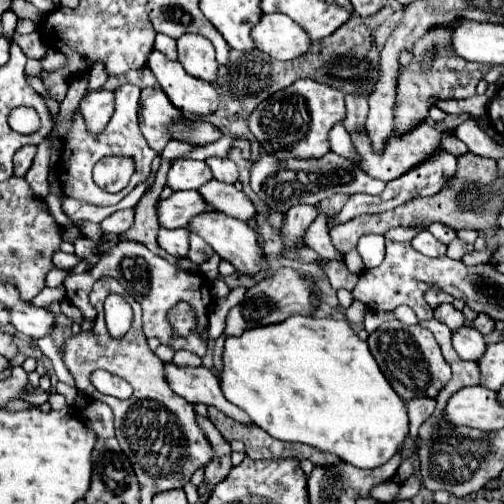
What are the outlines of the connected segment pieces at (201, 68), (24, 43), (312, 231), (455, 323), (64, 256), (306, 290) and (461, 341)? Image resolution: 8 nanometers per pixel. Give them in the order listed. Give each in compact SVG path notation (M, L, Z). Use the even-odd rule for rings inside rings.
M183 35L177 39L179 49L179 63L183 69L201 81L213 83L217 79L217 61L215 51L207 39L201 35Z
M33 31L33 33L29 33L29 35L19 35L19 33L15 33L13 35L13 41L15 43L19 43L19 47L23 49L23 53L27 55L27 57L31 57L31 59L43 59L45 57L45 53L47 53L47 43L43 41L43 37L37 33L37 31Z
M319 215L315 223L307 229L307 247L315 249L323 259L331 259L331 255L337 255L331 239L329 239L329 227L327 219Z
M443 305L439 309L435 309L435 319L439 319L441 323L445 323L451 331L459 329L465 325L465 319L463 319L463 313L457 311L453 305Z
M57 251L57 253L53 255L53 263L55 263L55 267L59 267L59 269L73 269L73 267L77 267L79 259L77 259L77 255L69 255L69 253Z
M279 269L273 277L265 277L261 279L257 285L253 285L251 289L247 289L245 299L233 307L227 315L227 323L225 323L225 337L239 337L243 335L243 331L253 329L253 327L261 327L261 325L273 325L273 323L281 323L285 319L289 319L291 315L307 315L313 311L311 307L311 291L315 289L315 285L309 281L309 277L301 275L299 271L293 269Z
M465 325L463 329L455 331L453 347L463 361L479 361L485 355L487 343L479 331L471 331L471 327Z

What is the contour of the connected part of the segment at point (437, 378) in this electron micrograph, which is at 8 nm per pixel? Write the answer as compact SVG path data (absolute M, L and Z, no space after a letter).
M401 321L383 323L369 335L367 345L369 345L375 361L379 363L383 375L391 383L391 387L405 401L411 401L415 397L437 399L439 391L451 379L451 367L443 359L435 337L431 335L429 329L425 329L421 325L405 325Z

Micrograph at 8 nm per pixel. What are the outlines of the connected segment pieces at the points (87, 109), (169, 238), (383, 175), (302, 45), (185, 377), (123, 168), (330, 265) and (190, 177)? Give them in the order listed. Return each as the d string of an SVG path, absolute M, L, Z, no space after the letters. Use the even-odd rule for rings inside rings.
M105 89L91 91L81 99L79 109L83 111L83 119L91 133L103 131L103 127L109 123L115 111L115 95L113 91L105 91Z
M159 229L157 243L173 257L187 257L189 251L189 231L187 229Z
M421 123L415 131L409 131L407 135L403 137L391 137L391 141L387 143L387 151L383 151L381 155L373 153L371 151L371 145L369 145L369 139L365 133L353 133L353 145L355 149L361 153L361 163L357 163L359 167L363 167L363 171L367 171L371 177L375 179L381 179L381 181L393 181L397 179L399 175L411 171L413 167L417 167L419 163L425 163L433 153L441 151L441 137L443 135L455 135L453 129L447 129L447 131L439 131L435 127L431 127L429 123Z
M263 15L259 27L255 27L253 35L259 49L271 55L277 61L291 61L309 51L311 37L305 33L301 25L297 25L287 15Z
M165 363L165 377L171 389L189 403L203 403L207 407L213 405L243 425L255 425L243 409L225 399L219 377L215 377L213 371L205 367L175 367L173 363Z
M107 156L107 159L101 159L95 169L93 169L93 177L95 183L109 191L109 193L117 193L121 191L125 185L128 185L135 166L133 160L123 156Z
M343 253L333 261L325 261L325 273L327 273L333 289L349 289L351 291L357 285L357 279L359 279L357 273L351 273L347 269Z
M175 161L167 175L167 185L173 191L199 189L211 179L213 179L213 173L205 161Z

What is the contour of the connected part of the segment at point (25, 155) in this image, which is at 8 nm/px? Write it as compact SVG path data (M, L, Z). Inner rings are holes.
M21 147L21 151L15 153L15 157L13 157L13 165L15 165L13 175L15 177L25 177L25 173L29 171L29 167L33 163L35 151L37 151L37 147Z

